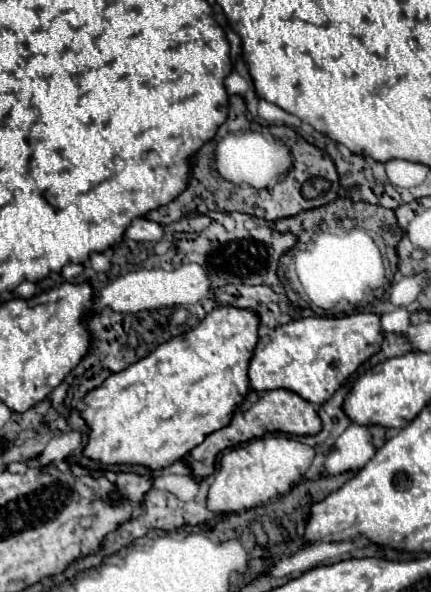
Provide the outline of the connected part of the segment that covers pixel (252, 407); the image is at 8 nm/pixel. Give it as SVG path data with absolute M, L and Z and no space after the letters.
M270 390L270 392L248 392L244 402L238 406L238 410L232 414L232 420L228 426L208 434L202 444L192 448L184 460L190 466L192 478L202 480L214 472L216 458L220 452L234 448L242 442L252 440L254 436L260 438L266 432L286 432L286 434L318 434L322 430L322 422L312 408L310 402L302 400L298 394L292 394L288 390Z

